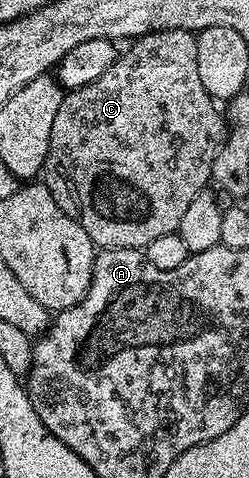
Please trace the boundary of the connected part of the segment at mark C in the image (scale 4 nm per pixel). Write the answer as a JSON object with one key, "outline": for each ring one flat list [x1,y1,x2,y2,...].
{"outline":[[154,30,151,34,144,34,135,39,129,46,132,47,125,54,123,51,117,56,114,64,110,64,110,68,106,68,106,72,102,72,102,76,98,76,94,84,86,84,82,88,65,93,62,108,58,108,58,117,54,120,54,128,50,132,50,152,46,156,42,171,42,181,50,188,58,208,62,208,66,216,82,224,92,243,105,250,140,250,158,240,158,236,177,233,187,206,194,204,194,196,198,196,198,192,205,190,212,182,212,165,226,137,225,115,216,99,210,97,202,85,198,72,198,44,193,31]]}

